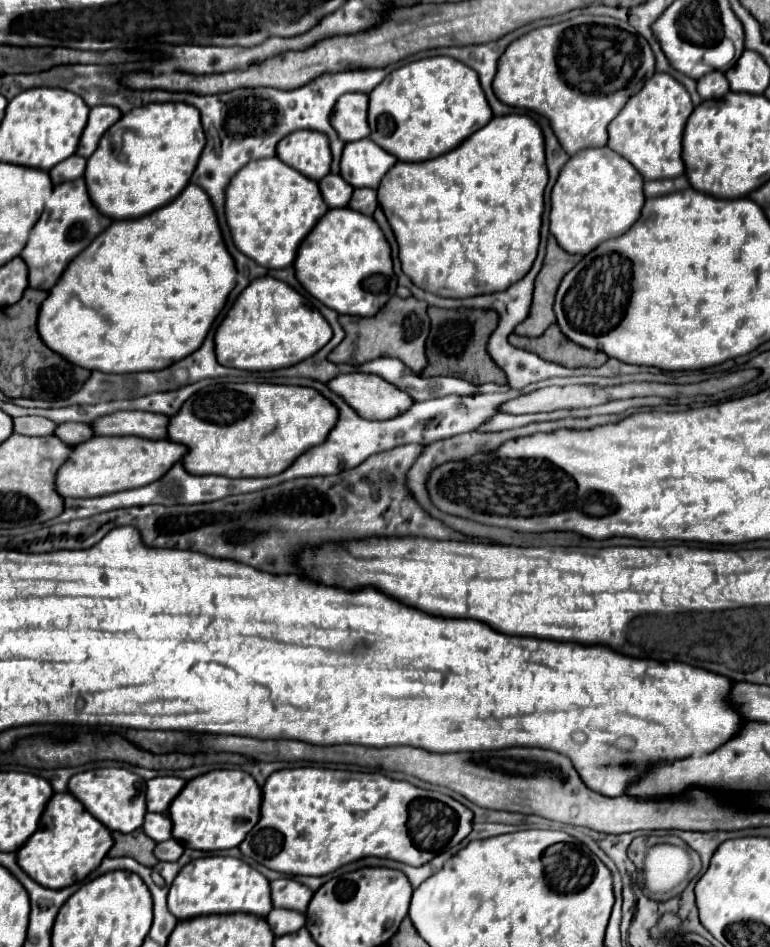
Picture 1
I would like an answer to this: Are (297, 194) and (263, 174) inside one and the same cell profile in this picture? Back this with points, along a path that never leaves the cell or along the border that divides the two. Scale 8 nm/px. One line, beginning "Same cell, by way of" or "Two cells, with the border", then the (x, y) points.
Same cell, by way of (299, 191), (292, 188)

